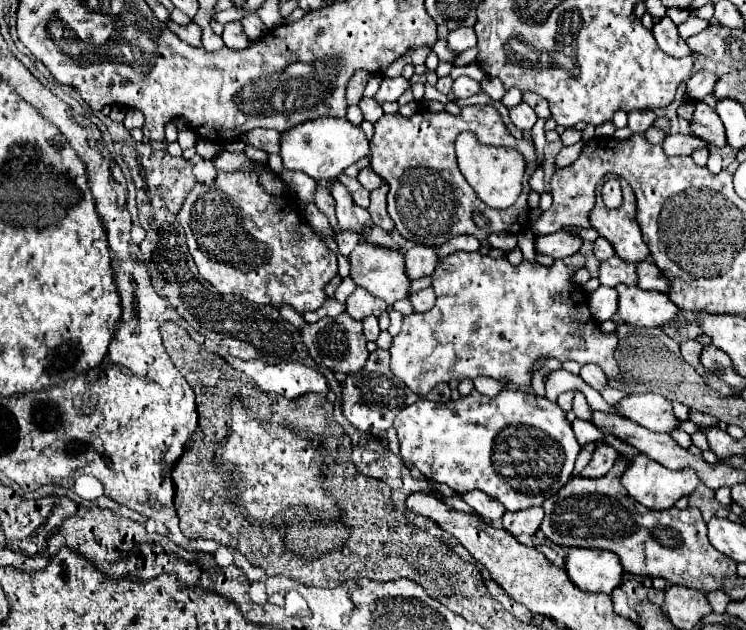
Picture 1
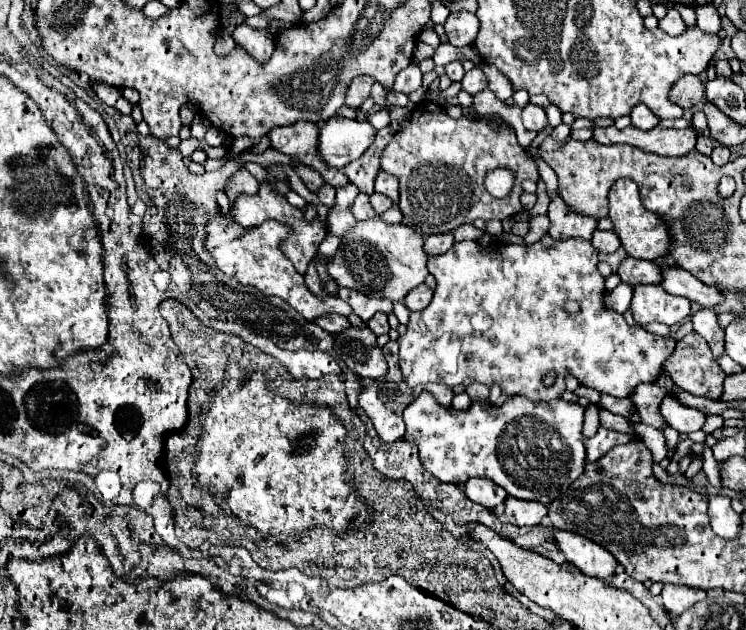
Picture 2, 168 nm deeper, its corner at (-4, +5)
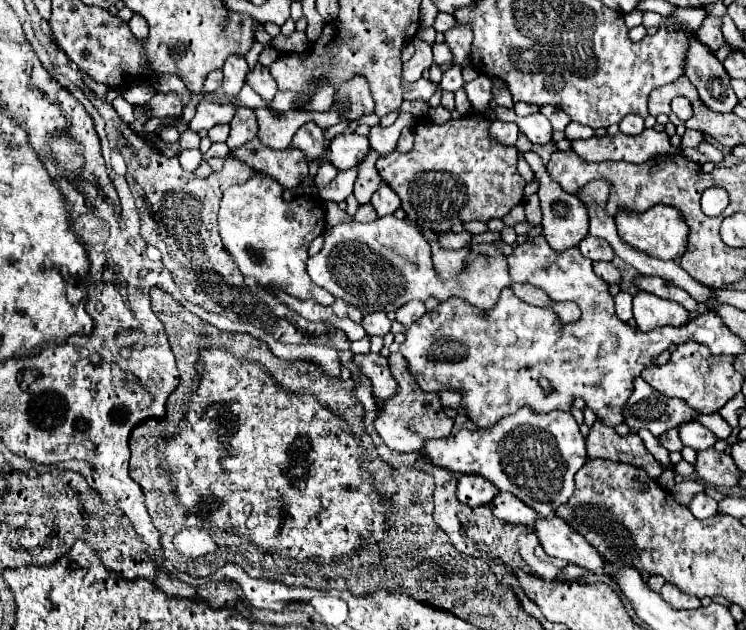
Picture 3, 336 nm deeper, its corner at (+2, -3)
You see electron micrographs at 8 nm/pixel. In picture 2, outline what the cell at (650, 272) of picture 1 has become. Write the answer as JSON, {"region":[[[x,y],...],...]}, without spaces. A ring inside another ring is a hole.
{"region":[[[662,268],[660,286],[670,294],[684,296],[706,308],[712,308],[718,304],[718,290],[710,288],[708,284],[702,284],[698,278],[694,278],[690,272],[682,268]]]}

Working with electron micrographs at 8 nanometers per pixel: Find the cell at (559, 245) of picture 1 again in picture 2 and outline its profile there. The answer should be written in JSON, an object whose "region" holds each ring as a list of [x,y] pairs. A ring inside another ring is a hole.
{"region":[[[558,194],[550,200],[546,214],[550,218],[548,234],[554,240],[568,240],[568,238],[590,240],[592,232],[596,230],[596,220],[572,210]]]}

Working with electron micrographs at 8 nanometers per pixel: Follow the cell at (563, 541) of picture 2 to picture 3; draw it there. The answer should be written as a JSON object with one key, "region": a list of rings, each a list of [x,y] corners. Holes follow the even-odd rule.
{"region":[[[556,516],[550,520],[538,520],[534,532],[546,554],[552,558],[566,560],[568,564],[576,564],[590,572],[604,566],[604,558],[596,552],[596,548]]]}

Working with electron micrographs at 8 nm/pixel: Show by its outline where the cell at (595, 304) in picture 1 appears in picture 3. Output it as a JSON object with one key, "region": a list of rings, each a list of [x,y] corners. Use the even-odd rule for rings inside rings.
{"region":[[[620,292],[614,296],[616,304],[616,314],[622,322],[628,322],[632,318],[632,296],[628,292]]]}

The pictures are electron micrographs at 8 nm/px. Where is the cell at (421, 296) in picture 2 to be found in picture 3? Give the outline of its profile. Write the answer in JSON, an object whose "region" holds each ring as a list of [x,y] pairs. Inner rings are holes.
{"region":[[[412,300],[412,304],[404,304],[404,308],[398,308],[398,310],[396,310],[396,320],[408,328],[408,326],[414,324],[424,312],[426,312],[424,302]]]}

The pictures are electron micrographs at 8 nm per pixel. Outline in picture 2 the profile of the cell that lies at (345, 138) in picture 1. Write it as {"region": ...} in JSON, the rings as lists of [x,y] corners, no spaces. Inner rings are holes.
{"region":[[[332,116],[326,126],[320,128],[318,154],[326,160],[326,164],[344,168],[368,150],[374,142],[374,134],[376,130],[366,120],[360,122]]]}

